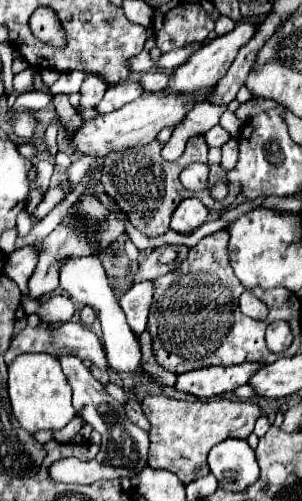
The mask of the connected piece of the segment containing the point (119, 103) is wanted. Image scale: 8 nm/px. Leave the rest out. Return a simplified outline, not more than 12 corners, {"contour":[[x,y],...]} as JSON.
{"contour":[[138,82],[108,86],[94,106],[100,114],[114,112],[142,96]]}

